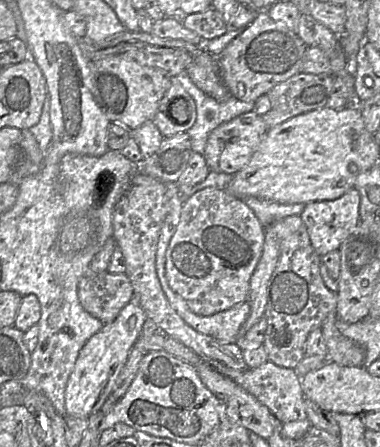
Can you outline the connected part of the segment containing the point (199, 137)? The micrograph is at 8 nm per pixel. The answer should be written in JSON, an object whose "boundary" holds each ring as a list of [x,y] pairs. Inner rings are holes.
{"boundary":[[[185,70],[178,74],[177,80],[196,103],[197,118],[186,134],[190,138],[192,150],[199,154],[204,153],[208,136],[215,128],[254,110],[254,102],[243,101],[236,97],[231,97],[226,102],[218,102],[200,90]]]}

